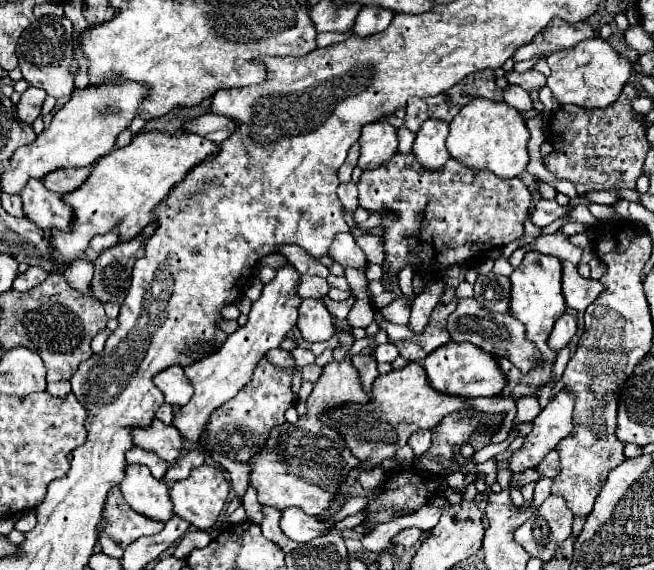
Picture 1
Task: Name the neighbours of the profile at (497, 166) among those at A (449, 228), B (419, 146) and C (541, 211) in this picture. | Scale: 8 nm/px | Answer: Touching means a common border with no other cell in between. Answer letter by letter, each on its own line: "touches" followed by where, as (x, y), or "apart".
A: touches (483, 169)
B: touches (445, 142)
C: apart

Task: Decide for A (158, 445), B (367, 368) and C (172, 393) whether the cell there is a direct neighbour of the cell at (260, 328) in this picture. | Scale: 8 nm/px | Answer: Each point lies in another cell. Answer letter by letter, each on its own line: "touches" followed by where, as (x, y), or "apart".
A: touches (178, 430)
B: apart
C: touches (191, 385)

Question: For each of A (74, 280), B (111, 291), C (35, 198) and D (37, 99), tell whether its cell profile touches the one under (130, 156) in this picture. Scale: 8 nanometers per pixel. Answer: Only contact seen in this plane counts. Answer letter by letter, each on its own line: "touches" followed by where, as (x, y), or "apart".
A: touches (72, 262)
B: touches (137, 234)
C: touches (71, 218)
D: apart

